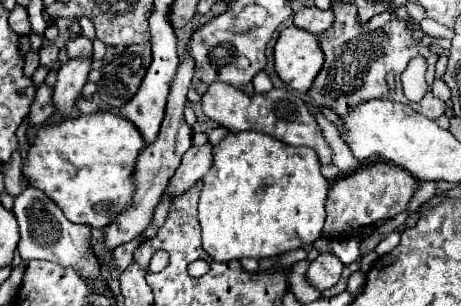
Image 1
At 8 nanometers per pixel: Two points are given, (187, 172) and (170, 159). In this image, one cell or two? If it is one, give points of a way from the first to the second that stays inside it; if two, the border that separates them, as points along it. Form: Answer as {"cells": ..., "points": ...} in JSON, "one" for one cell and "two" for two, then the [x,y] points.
{"cells":"two","points":[[163,198],[164,191],[167,189],[172,175],[180,166],[184,153],[193,146]]}

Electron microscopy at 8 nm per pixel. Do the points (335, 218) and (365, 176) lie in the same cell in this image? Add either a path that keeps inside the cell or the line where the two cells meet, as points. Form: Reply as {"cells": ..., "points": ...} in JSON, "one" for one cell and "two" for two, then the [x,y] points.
{"cells":"one","points":[[338,212]]}

